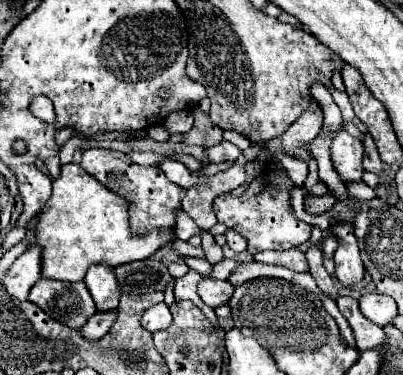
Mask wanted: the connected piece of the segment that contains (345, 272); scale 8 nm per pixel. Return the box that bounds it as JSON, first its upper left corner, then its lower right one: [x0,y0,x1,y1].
[331,223,365,287]

